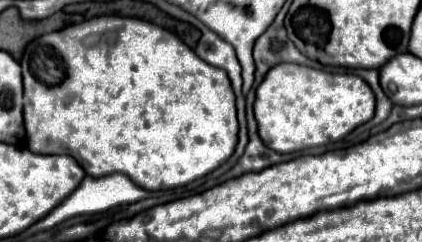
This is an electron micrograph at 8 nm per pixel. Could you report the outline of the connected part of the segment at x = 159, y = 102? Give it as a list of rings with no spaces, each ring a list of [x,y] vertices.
[[[97,16],[91,20],[85,20],[81,24],[65,26],[63,30],[39,36],[33,40],[23,54],[21,60],[23,68],[23,84],[25,84],[25,96],[23,96],[23,114],[25,114],[25,130],[27,130],[27,146],[31,152],[43,152],[43,154],[67,154],[75,160],[79,160],[79,166],[89,176],[107,176],[107,174],[125,174],[135,184],[147,190],[169,190],[177,186],[185,186],[201,176],[207,176],[221,164],[225,164],[237,146],[237,108],[235,108],[235,94],[231,88],[231,80],[227,72],[199,60],[195,52],[173,32],[141,20],[141,18],[123,18],[123,16]]]

